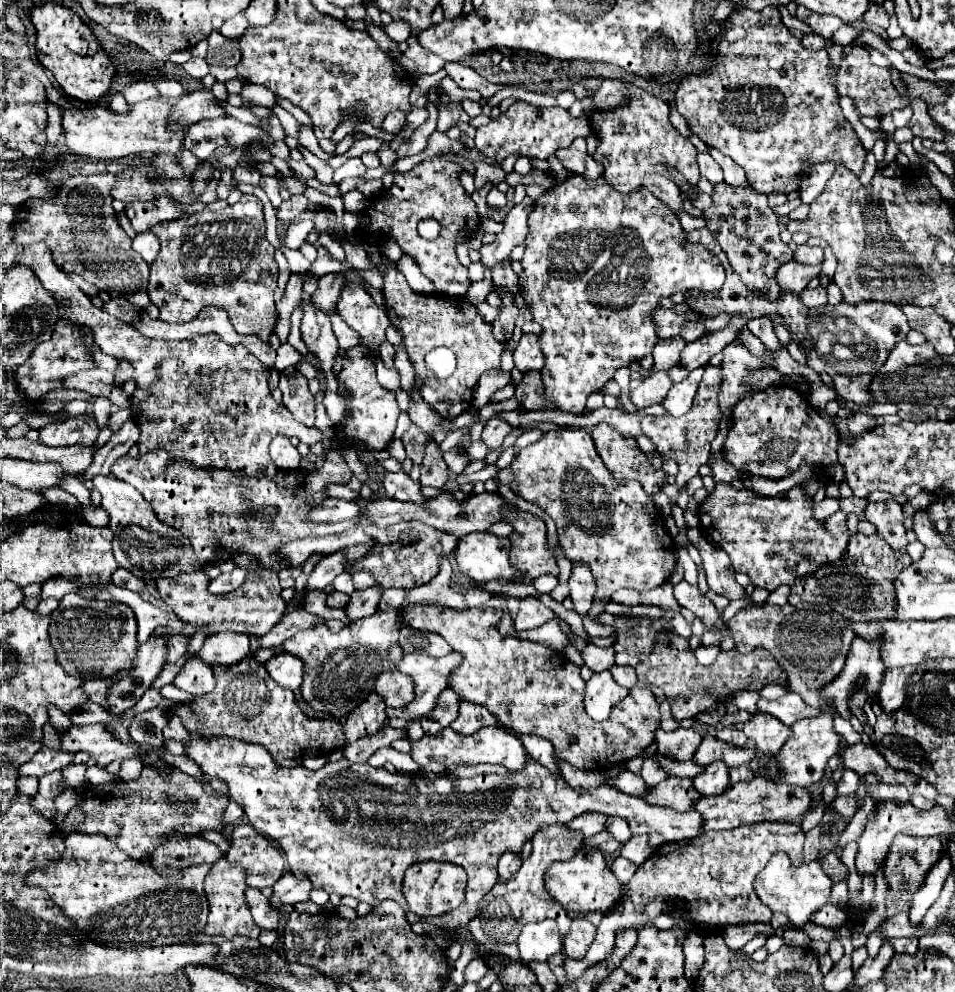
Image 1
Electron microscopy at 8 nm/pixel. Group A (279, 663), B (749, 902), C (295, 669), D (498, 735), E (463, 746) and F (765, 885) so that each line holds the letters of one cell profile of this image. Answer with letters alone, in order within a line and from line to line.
A C
B
D E
F

